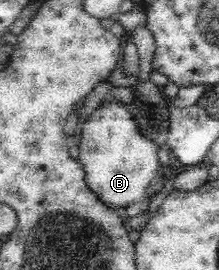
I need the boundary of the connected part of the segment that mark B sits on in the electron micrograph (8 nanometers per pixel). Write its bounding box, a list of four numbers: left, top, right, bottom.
[79,100,162,209]

